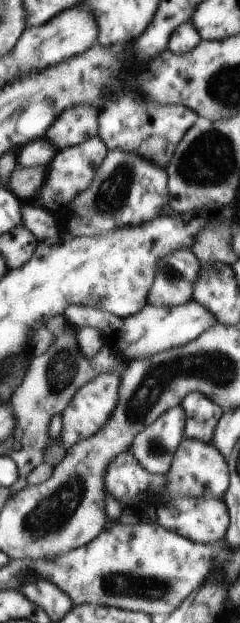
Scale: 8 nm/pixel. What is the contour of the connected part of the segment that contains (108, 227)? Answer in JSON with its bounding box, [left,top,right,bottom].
[64,149,170,236]

